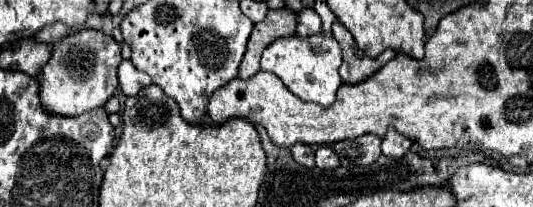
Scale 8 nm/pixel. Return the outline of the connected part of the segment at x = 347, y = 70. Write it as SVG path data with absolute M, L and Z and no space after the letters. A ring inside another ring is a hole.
M339 21L333 23L333 37L337 39L337 43L343 49L343 65L339 69L339 75L341 75L343 83L349 83L349 85L357 85L357 83L365 81L367 77L371 77L373 73L377 73L385 63L389 63L395 57L393 49L385 49L375 59L367 57L357 47L353 35Z

